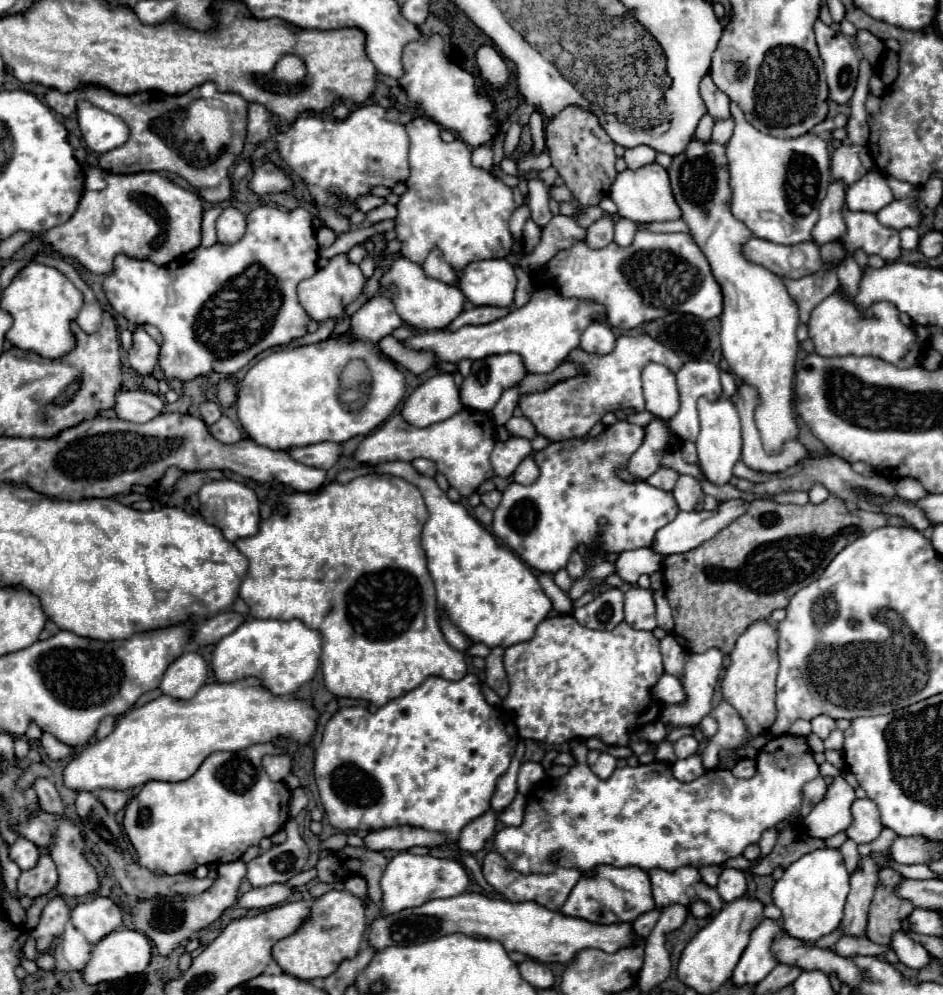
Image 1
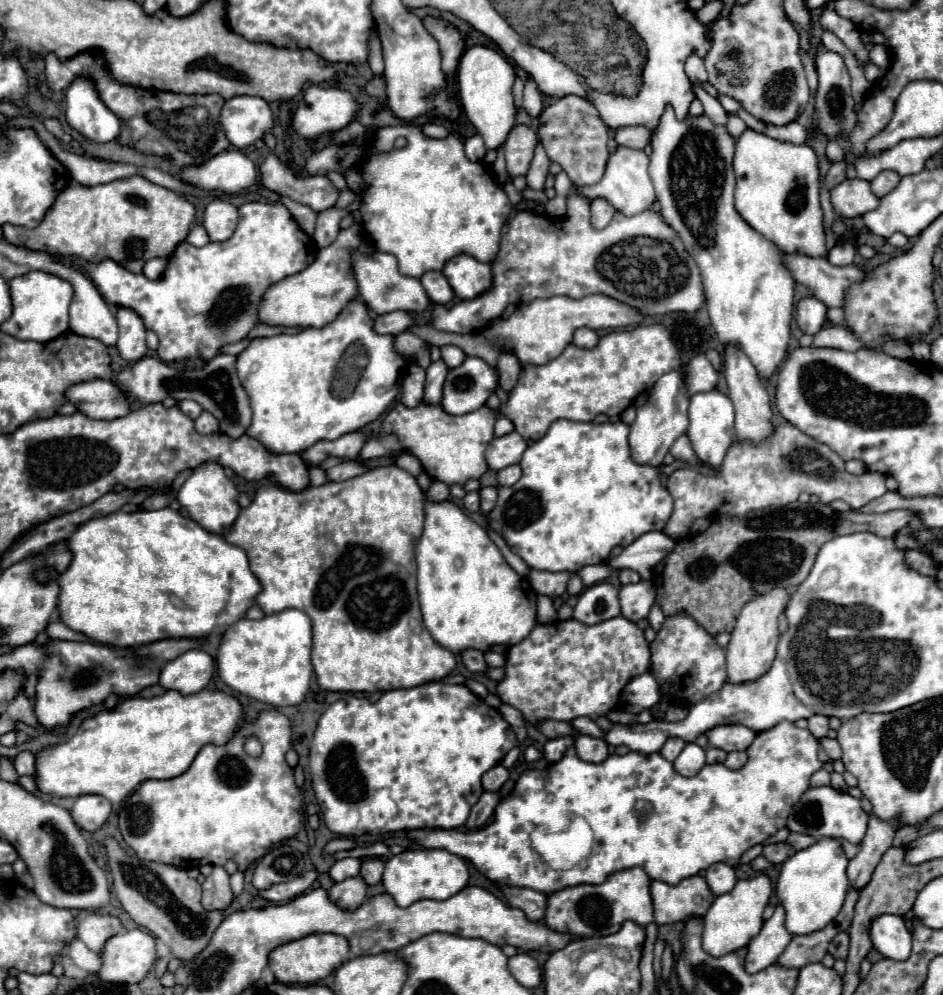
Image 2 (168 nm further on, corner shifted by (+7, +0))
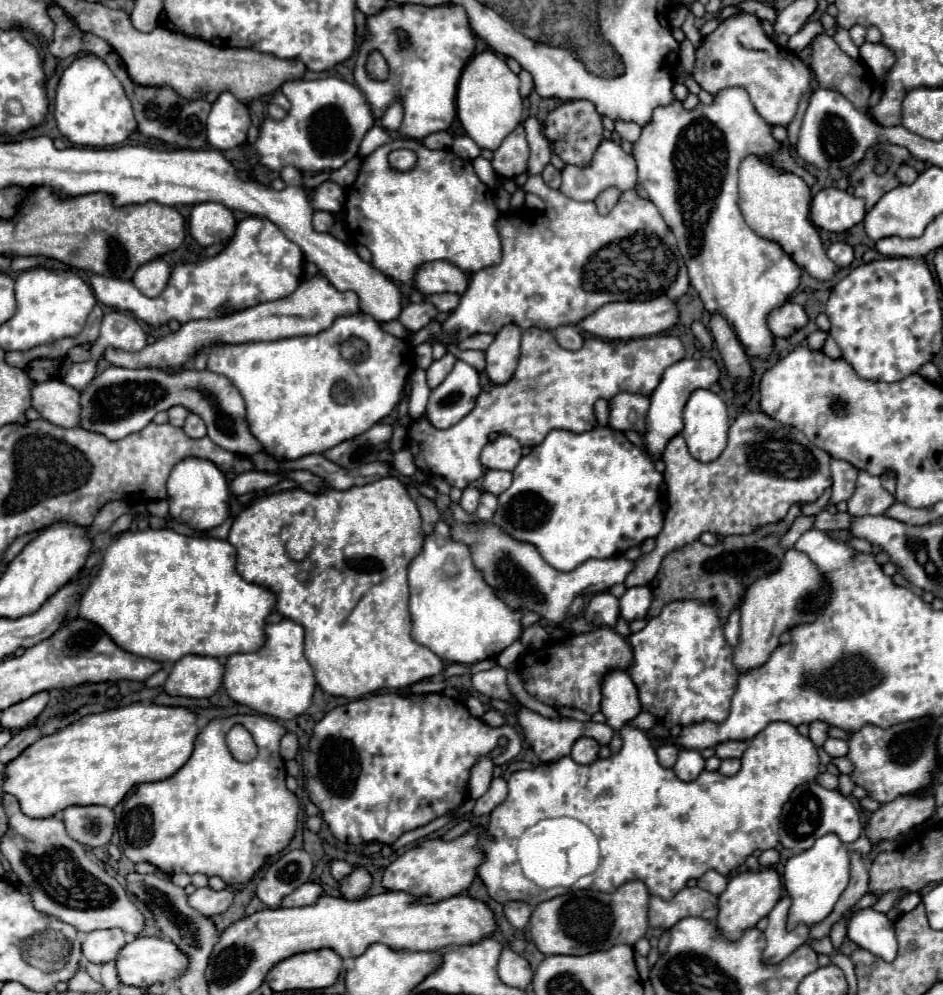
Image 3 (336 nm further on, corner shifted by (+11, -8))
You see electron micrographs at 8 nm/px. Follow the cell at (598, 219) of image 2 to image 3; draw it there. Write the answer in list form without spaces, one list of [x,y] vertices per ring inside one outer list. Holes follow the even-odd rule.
[[[606,188],[606,190],[602,190],[600,194],[598,194],[598,198],[594,200],[594,204],[598,206],[598,212],[604,216],[604,214],[608,214],[614,206],[616,206],[616,200],[620,198],[620,190],[618,188]]]

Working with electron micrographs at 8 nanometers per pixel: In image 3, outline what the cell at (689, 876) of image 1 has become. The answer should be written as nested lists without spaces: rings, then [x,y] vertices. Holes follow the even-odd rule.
[[[694,886],[680,890],[672,900],[662,900],[658,896],[650,898],[648,918],[654,928],[672,928],[686,916],[714,920],[718,916],[718,896]]]

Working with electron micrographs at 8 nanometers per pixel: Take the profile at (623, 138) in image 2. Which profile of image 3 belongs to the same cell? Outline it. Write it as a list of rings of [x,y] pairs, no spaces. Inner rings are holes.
[[[616,120],[616,132],[618,132],[624,140],[628,140],[628,142],[636,142],[638,136],[640,136],[640,132],[642,132],[642,128],[640,128],[636,122]]]

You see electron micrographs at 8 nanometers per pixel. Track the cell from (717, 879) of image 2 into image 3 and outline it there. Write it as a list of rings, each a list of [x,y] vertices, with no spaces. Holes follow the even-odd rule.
[[[712,870],[712,872],[706,872],[706,874],[698,880],[698,886],[704,888],[704,890],[708,890],[708,892],[712,892],[714,896],[720,896],[720,894],[724,892],[726,884],[728,884],[728,880],[726,880],[722,874],[714,872],[714,870]]]

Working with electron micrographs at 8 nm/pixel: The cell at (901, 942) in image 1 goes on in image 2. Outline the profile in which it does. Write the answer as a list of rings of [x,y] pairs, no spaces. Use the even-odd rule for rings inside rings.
[[[884,914],[872,920],[870,926],[870,940],[874,948],[892,960],[908,960],[912,948],[912,936],[904,926],[900,916]]]

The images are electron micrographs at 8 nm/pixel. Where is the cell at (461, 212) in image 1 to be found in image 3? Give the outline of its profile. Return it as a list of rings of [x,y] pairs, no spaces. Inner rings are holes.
[[[394,140],[380,146],[362,160],[358,178],[346,190],[346,224],[354,242],[366,246],[372,252],[372,266],[388,278],[410,284],[412,272],[424,262],[448,260],[466,274],[474,274],[480,268],[500,262],[502,248],[496,230],[498,210],[494,206],[494,192],[480,182],[472,164],[458,158],[452,150],[430,150],[418,140]],[[398,148],[410,148],[418,154],[418,164],[410,172],[398,172],[388,164],[388,154]]]

